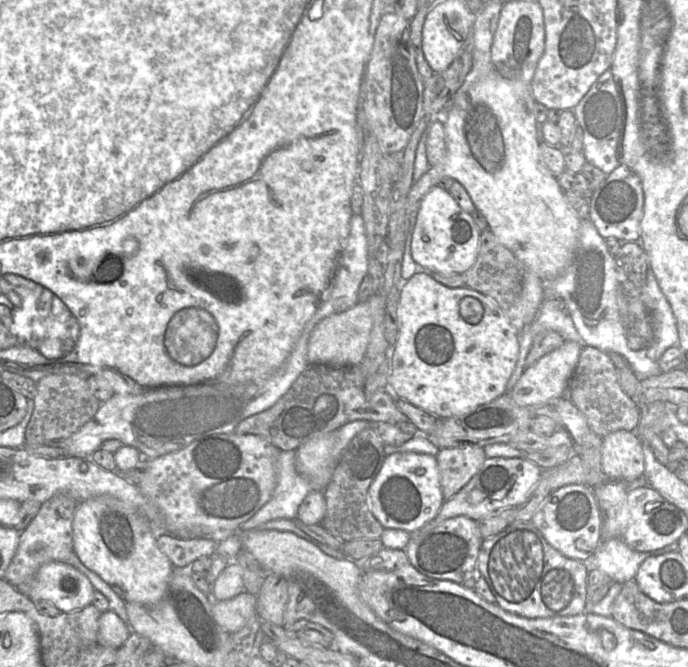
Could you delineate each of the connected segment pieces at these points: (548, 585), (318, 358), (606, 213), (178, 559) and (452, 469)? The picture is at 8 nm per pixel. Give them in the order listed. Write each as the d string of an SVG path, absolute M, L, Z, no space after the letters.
M530 521L515 522L501 533L483 540L476 564L476 573L487 582L496 604L526 618L574 616L586 612L589 571L587 562L567 558L549 545Z
M369 299L357 303L345 311L323 318L312 330L308 339L307 361L309 364L351 366L363 360L373 327L373 315Z
M619 164L595 189L590 200L589 219L603 238L614 237L620 241L638 242L641 237L644 192L642 182L635 172Z
M158 532L156 542L177 568L185 568L201 557L213 557L218 544L211 538L177 538L164 532Z
M478 446L441 449L435 457L445 501L456 495L486 460L484 449Z

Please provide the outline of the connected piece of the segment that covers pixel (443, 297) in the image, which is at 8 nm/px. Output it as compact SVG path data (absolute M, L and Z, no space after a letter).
M423 272L415 274L403 285L400 292L397 316L399 320L399 334L392 350L392 370L389 376L390 392L397 399L403 399L412 405L443 419L466 414L506 393L507 382L518 361L519 331L512 325L508 316L492 297L468 287L452 288L445 286L436 281L431 275Z

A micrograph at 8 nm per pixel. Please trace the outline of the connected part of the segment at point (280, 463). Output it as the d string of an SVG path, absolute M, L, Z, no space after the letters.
M280 451L276 456L276 485L271 498L240 529L258 528L275 519L297 519L298 509L311 491L319 491L296 470L296 451Z

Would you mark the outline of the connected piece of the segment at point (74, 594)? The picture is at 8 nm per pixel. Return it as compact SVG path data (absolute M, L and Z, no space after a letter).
M54 561L44 564L37 571L23 593L34 602L49 601L65 613L92 603L94 591L83 573L67 563Z

